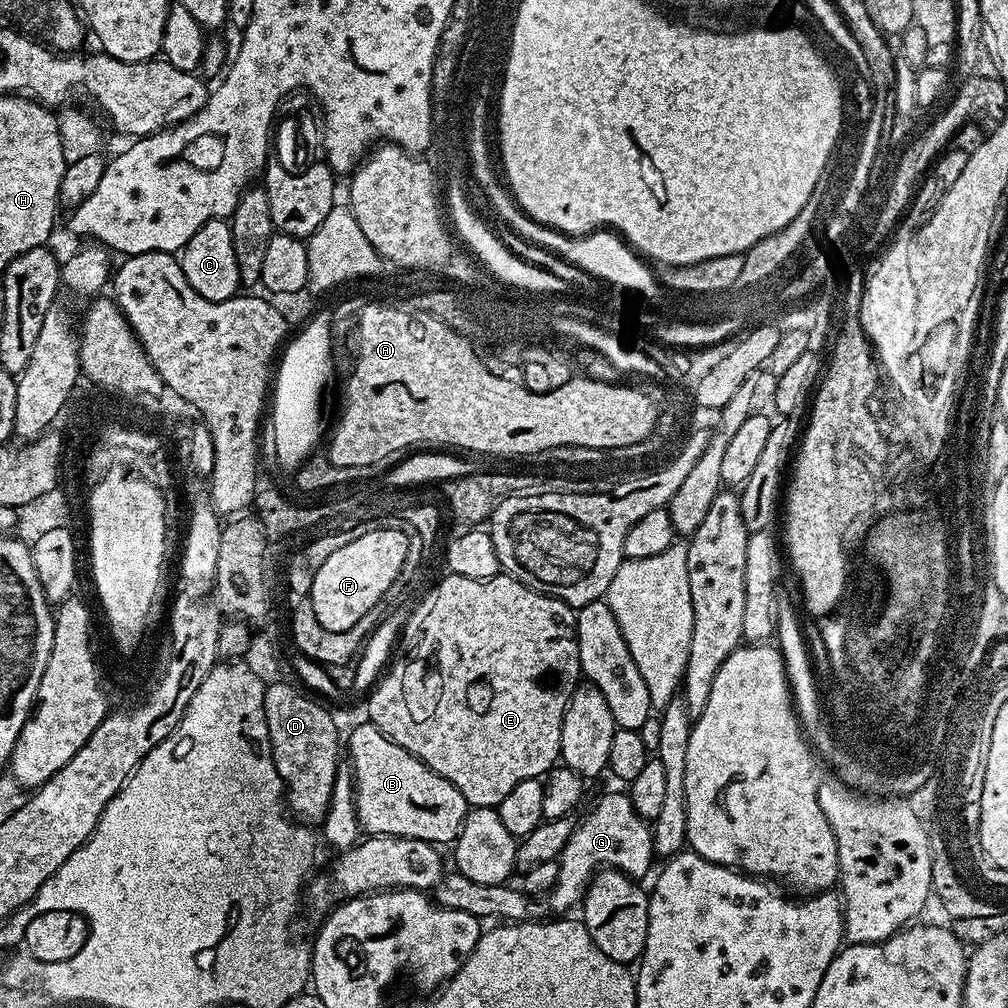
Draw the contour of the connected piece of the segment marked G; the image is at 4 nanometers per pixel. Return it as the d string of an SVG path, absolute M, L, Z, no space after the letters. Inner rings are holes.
M623 791L608 792L588 813L584 821L577 823L572 829L572 837L566 842L566 846L560 852L559 865L560 873L556 884L546 893L548 908L552 914L568 914L572 907L583 901L584 893L588 891L588 884L592 881L593 875L606 868L614 868L618 872L625 872L627 876L641 878L652 868L654 853L652 851L652 830L649 821L642 819L634 810L632 800Z

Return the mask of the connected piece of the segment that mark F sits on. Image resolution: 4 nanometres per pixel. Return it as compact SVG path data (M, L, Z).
M385 526L334 550L334 554L318 566L318 574L314 574L310 599L318 622L322 622L326 630L350 630L350 626L354 626L354 622L358 622L358 618L362 618L398 578L408 550L406 534Z

